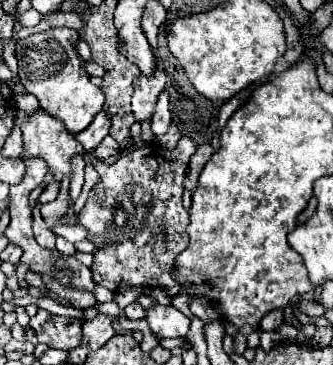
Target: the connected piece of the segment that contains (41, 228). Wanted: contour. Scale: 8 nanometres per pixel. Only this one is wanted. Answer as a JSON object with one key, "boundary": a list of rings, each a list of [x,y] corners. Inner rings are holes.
{"boundary":[[[34,213],[34,239],[38,241],[40,247],[54,249],[56,235],[46,227],[46,223],[44,223],[44,219],[40,217],[40,213]]]}

